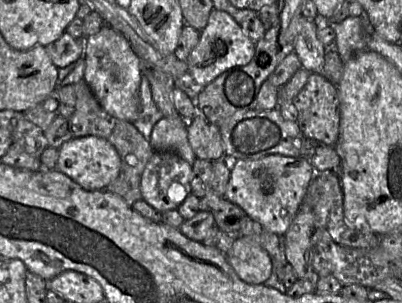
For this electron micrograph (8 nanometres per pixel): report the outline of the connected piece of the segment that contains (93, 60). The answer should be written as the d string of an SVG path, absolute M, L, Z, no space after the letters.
M108 24L98 33L86 38L84 82L94 97L109 115L133 123L139 116L139 87L142 77L142 64L129 41Z

